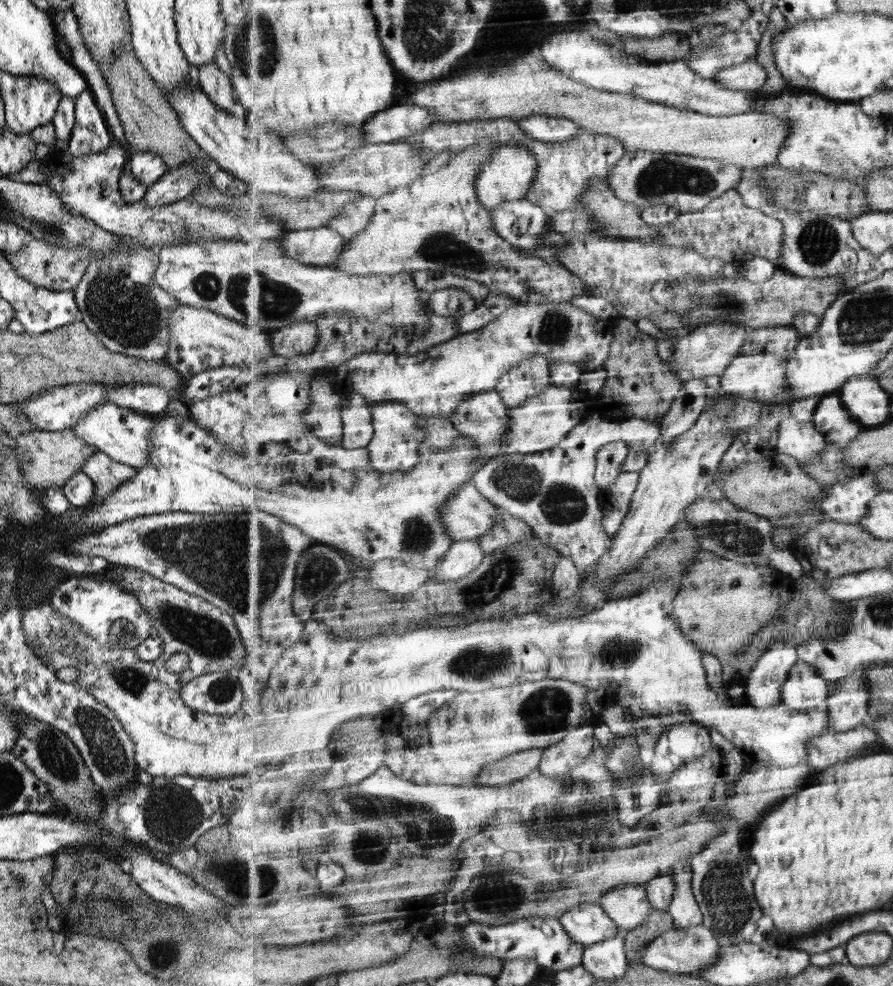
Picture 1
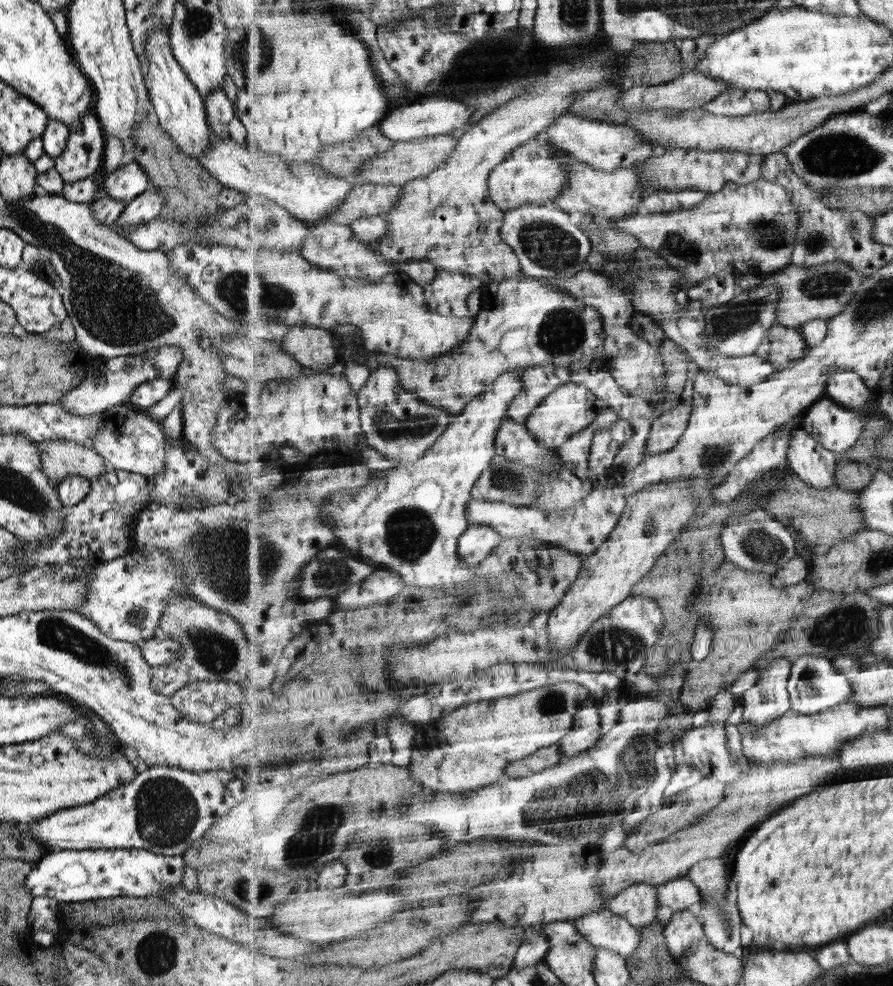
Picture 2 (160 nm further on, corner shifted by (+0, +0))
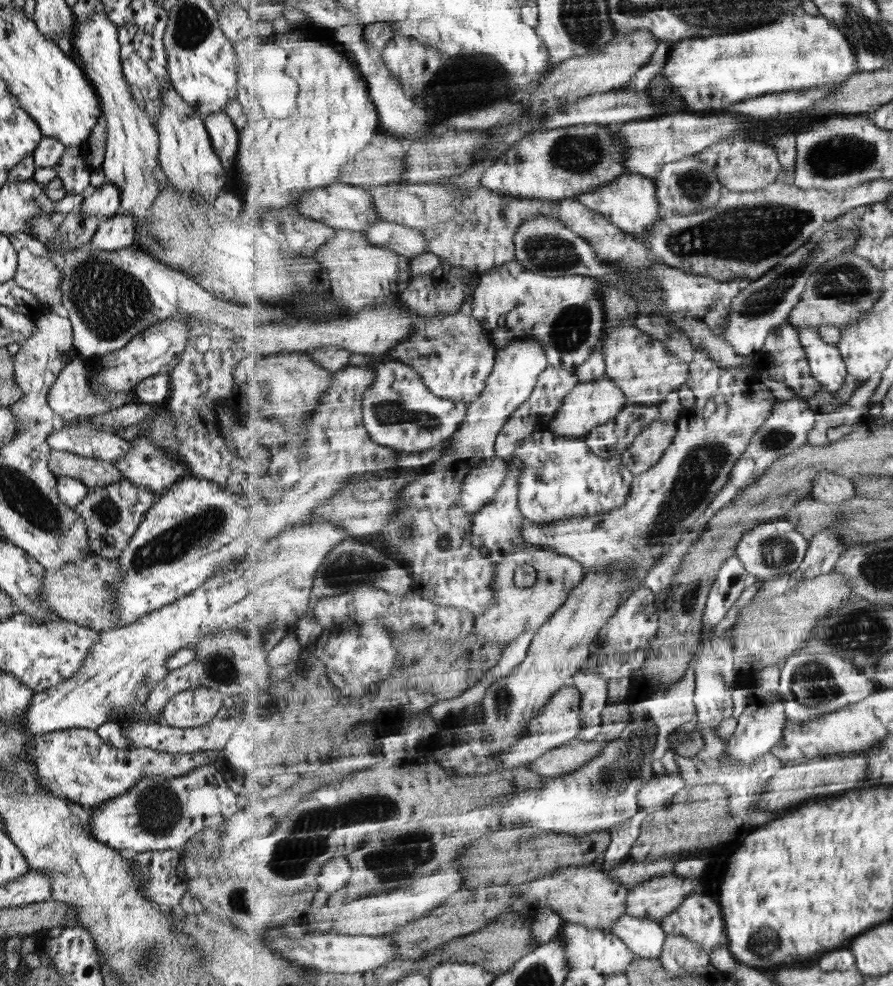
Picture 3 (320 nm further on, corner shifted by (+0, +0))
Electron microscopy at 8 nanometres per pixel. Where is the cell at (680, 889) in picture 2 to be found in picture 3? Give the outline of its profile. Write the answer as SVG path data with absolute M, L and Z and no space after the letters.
M702 889L690 894L677 911L661 920L661 924L667 934L686 936L689 940L698 942L709 952L725 941L726 924L721 906Z

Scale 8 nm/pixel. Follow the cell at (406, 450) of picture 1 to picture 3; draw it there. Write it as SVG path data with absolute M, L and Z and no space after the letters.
M391 357L371 360L368 366L377 371L376 382L364 394L365 428L368 428L368 432L374 441L377 441L380 445L397 449L400 453L422 453L440 445L444 440L452 438L461 429L461 425L468 415L468 403L437 396L424 383L420 372L416 368L404 362L395 361Z

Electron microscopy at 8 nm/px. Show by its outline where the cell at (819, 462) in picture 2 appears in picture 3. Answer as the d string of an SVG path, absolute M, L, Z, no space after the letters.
M822 472L814 480L811 494L825 504L845 504L856 495L857 490L853 480L834 472Z

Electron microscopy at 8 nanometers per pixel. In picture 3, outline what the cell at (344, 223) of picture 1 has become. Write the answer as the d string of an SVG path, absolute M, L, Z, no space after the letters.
M377 222L365 234L374 245L394 250L408 259L429 252L428 235L398 223Z

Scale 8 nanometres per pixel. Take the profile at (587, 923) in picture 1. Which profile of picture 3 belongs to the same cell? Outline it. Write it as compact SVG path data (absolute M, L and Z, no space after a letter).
M627 914L615 921L611 933L620 936L637 957L651 960L664 954L664 946L669 935L661 921L640 919Z

